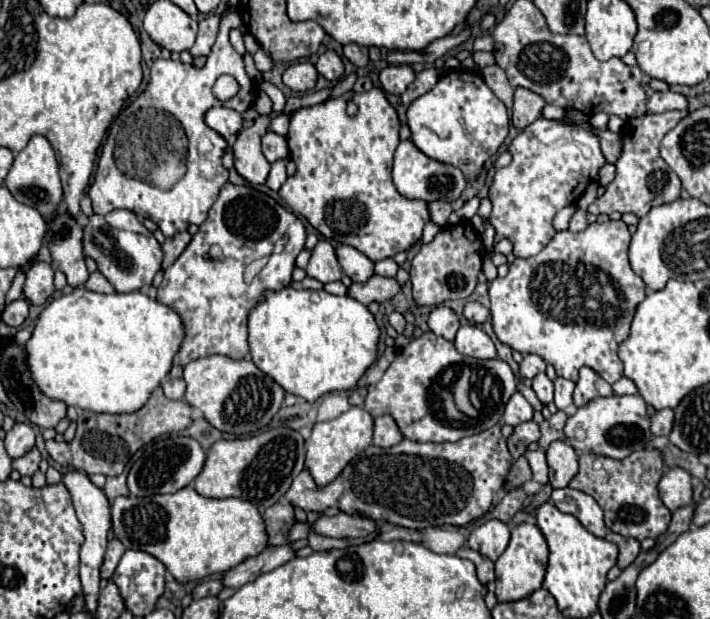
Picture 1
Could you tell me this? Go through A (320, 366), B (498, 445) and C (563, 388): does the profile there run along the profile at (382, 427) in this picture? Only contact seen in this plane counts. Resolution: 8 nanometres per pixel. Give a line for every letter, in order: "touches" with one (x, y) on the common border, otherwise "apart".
A: apart
B: touches (388, 447)
C: apart

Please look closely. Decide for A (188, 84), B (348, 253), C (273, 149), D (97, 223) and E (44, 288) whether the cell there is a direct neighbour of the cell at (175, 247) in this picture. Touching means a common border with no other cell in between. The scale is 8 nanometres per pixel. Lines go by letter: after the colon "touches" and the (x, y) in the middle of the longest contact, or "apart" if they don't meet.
A: touches (176, 233)
B: apart
C: apart
D: touches (162, 255)
E: apart

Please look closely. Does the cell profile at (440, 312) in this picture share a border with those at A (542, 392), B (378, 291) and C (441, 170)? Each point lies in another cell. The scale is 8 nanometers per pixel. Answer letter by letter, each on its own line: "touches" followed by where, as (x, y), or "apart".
A: apart
B: apart
C: apart

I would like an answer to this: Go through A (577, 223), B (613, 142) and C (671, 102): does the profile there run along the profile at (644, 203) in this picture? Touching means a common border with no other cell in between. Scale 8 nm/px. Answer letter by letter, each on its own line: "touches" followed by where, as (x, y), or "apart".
A: touches (590, 203)
B: touches (621, 149)
C: touches (667, 111)

